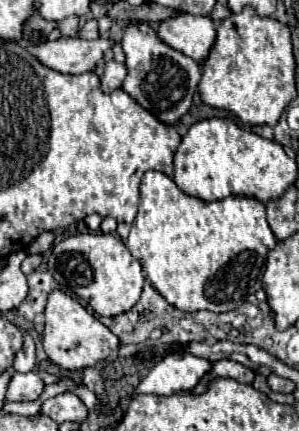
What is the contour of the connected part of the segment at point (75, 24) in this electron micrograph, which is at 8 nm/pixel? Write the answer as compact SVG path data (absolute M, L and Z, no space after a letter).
M67 17L63 21L59 21L59 31L63 37L75 37L79 31L79 19L77 17Z

